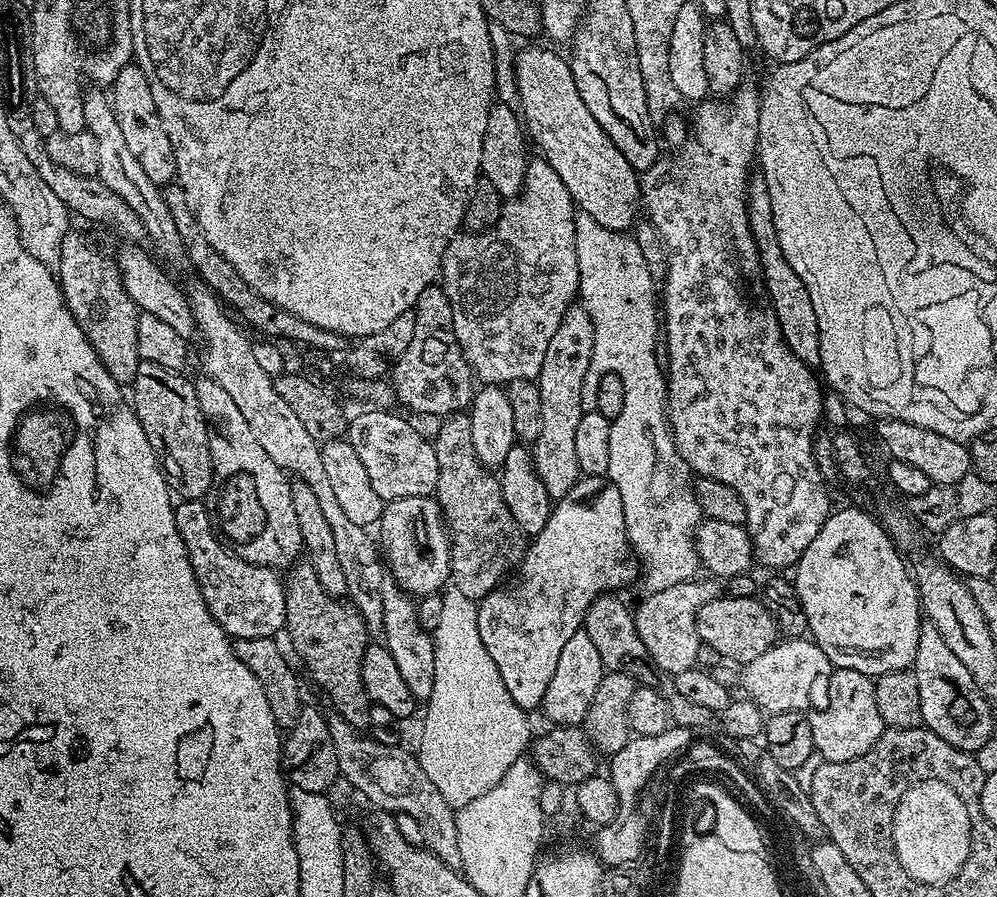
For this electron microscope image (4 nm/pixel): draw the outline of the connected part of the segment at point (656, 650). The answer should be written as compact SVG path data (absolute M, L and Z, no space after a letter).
M700 579L678 582L674 586L666 586L666 590L645 595L640 609L635 609L638 636L646 646L652 664L661 673L675 674L697 667L698 646L701 642L696 629L696 615L698 610L702 610L702 606L706 606L706 602L716 599L722 592L722 588L718 586L720 584L715 579Z

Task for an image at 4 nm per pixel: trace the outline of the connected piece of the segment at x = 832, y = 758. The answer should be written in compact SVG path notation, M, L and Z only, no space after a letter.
M836 668L828 679L826 691L828 691L828 705L821 712L808 716L810 730L814 730L815 752L822 754L826 762L850 762L874 742L884 732L886 727L882 714L878 714L878 702L874 699L876 689L875 679L858 670L846 670Z

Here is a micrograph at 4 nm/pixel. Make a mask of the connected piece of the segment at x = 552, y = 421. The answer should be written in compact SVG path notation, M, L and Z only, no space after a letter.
M587 307L568 308L554 338L550 338L550 346L546 346L546 358L538 377L542 394L542 434L538 434L535 444L530 448L532 465L536 468L538 478L542 478L542 486L546 486L546 492L553 502L560 500L582 479L574 438L578 422L586 411L584 383L593 354L594 322Z

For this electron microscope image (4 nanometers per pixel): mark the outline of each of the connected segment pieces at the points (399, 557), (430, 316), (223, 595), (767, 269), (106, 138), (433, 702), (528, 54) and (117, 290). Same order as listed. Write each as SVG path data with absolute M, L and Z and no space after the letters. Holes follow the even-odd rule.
M435 495L389 500L384 505L378 525L378 538L387 571L401 588L413 598L439 593L452 574L452 541L448 526L440 512ZM444 584L444 585L443 585Z
M439 283L431 284L422 294L414 309L414 338L406 346L406 354L398 358L390 369L390 383L395 399L400 400L412 412L421 412L424 416L443 418L454 412L465 411L471 405L474 395L474 377L471 366L466 362L464 352L460 349L458 338L454 334L454 310L450 310L450 298L446 298Z
M180 500L175 509L178 534L186 546L194 578L210 614L233 641L275 637L276 631L285 627L286 618L286 584L281 573L265 564L246 562L229 550L218 535L206 505L204 500Z
M762 174L748 177L748 221L750 232L756 243L756 255L760 264L760 276L764 279L764 292L768 295L770 311L775 316L778 326L784 335L786 346L802 358L812 369L820 367L820 331L818 330L818 313L814 310L814 302L810 298L809 281L803 280L796 273L793 261L782 254L782 246L778 246L778 230L774 226L774 209L770 203L770 189L766 186L766 178Z
M92 86L92 89L83 93L84 126L87 132L94 134L94 143L98 146L98 170L96 175L101 182L114 190L134 214L138 214L139 221L144 227L145 237L156 247L155 255L161 261L169 260L172 264L184 264L188 259L186 246L182 242L182 234L178 234L178 226L174 226L174 218L170 209L166 207L161 185L150 182L146 170L138 163L138 158L126 146L126 138L122 134L122 126L118 126L118 118L114 118L114 110L109 93L103 87ZM164 259L164 260L163 260Z
M449 587L442 595L442 605L442 618L434 631L436 681L426 702L418 759L426 778L459 810L474 798L482 798L500 781L502 774L527 753L527 748L529 751L533 736L529 713L510 698L494 658L486 654L482 638L478 638L477 601Z
M548 48L522 49L516 56L516 92L520 95L518 112L531 143L537 144L542 159L554 166L570 190L573 204L598 226L627 233L641 199L638 173L610 142L606 130L594 122L594 114L586 110L586 102L574 86L571 63Z
M70 230L62 238L60 259L54 265L54 272L58 277L60 293L64 295L70 314L78 322L82 334L86 334L94 354L98 354L98 358L106 366L110 378L114 378L121 386L131 385L138 374L141 361L138 354L138 318L141 311L137 308L134 298L126 294L126 286L122 286L117 265L113 261L111 264L82 233Z

